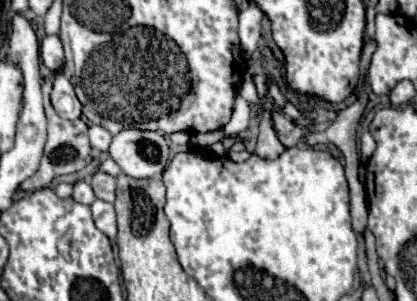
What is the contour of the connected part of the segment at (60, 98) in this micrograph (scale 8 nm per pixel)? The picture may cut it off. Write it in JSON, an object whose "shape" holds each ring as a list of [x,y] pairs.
{"shape":[[[57,72],[57,74],[55,74],[55,80],[53,80],[51,104],[53,104],[55,112],[57,112],[61,118],[75,120],[75,118],[81,116],[81,102],[77,100],[71,82],[69,82],[61,72]]]}

